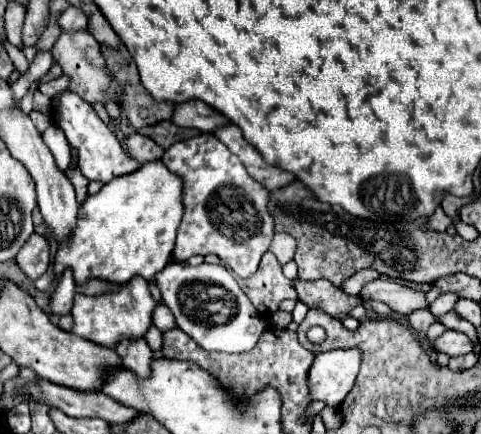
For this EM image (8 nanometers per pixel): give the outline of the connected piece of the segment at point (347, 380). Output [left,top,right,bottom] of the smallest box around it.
[309,347,361,407]

